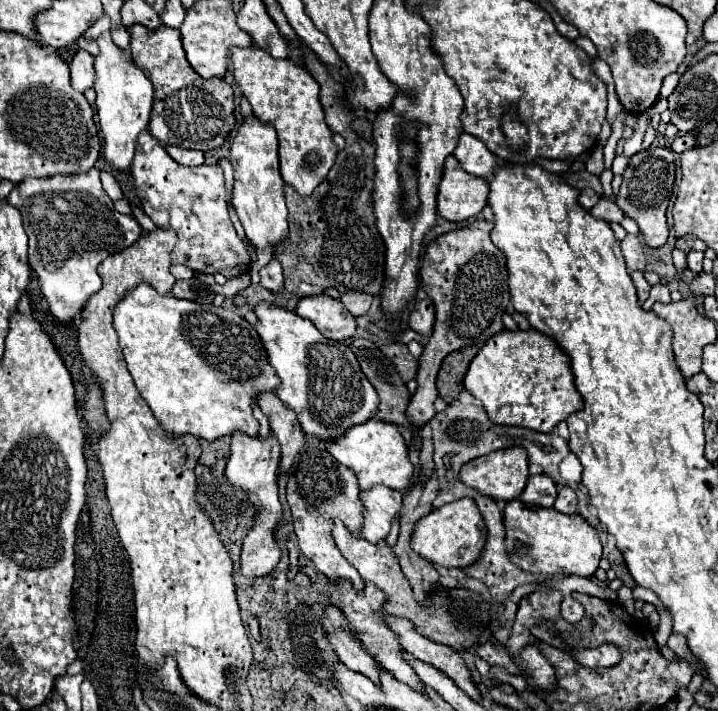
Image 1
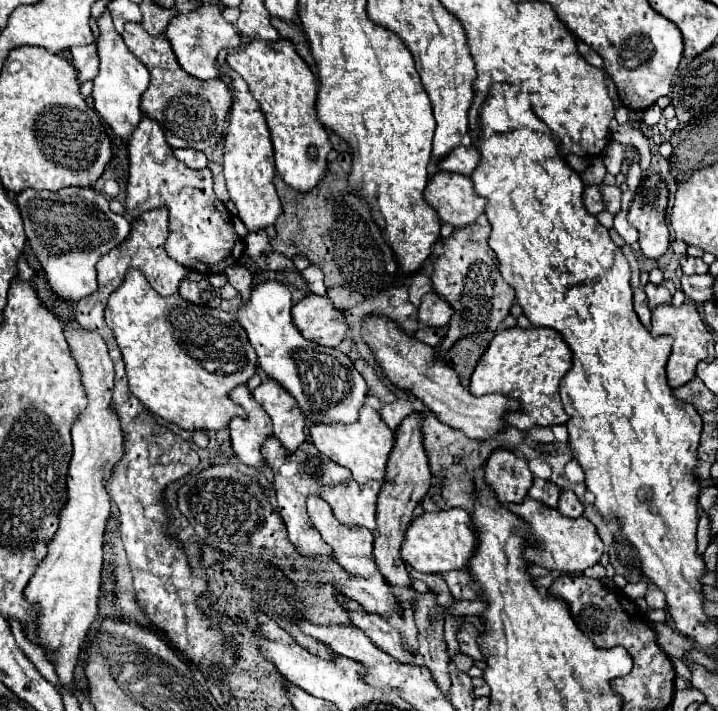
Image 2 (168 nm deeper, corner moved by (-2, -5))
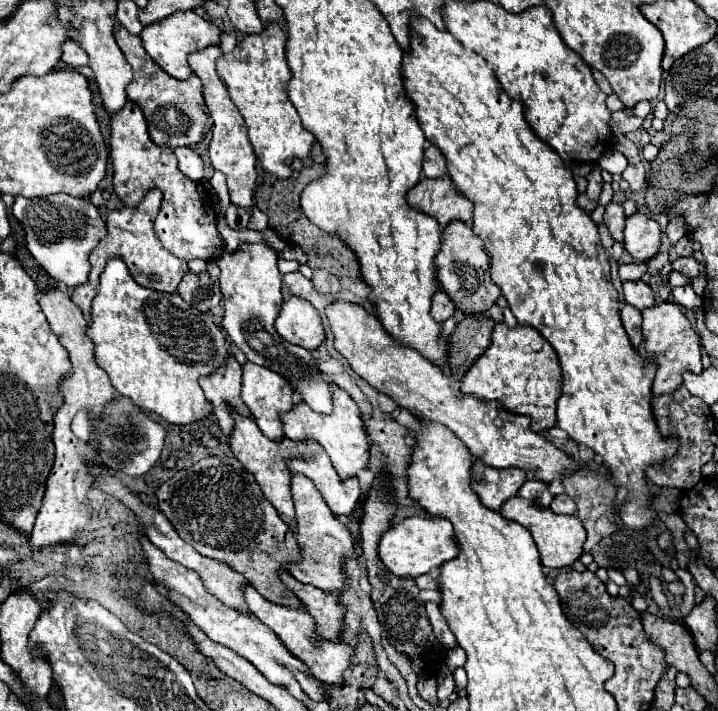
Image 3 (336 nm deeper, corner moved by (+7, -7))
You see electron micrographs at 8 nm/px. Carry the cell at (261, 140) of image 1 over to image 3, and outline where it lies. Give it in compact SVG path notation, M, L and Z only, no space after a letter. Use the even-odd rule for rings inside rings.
M207 46L205 50L193 52L187 56L189 66L193 68L193 74L201 78L203 82L203 98L205 98L205 106L209 110L209 116L213 120L213 138L209 144L209 156L211 156L211 164L215 170L223 172L227 176L227 186L229 186L229 196L231 202L235 206L241 206L245 210L253 208L253 186L257 180L257 172L255 172L255 152L253 146L247 138L247 128L243 126L243 118L239 114L239 110L235 108L233 100L227 94L225 84L221 84L217 72L215 72L215 60L221 56L221 48L219 46Z

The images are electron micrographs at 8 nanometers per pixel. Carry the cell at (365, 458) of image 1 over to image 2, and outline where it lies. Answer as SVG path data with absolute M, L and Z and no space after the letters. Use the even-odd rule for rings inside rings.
M364 406L360 410L360 418L354 424L336 424L336 426L314 424L310 428L310 438L324 456L348 468L360 486L364 486L370 480L386 482L386 462L394 448L394 432L382 422L380 414L370 406Z

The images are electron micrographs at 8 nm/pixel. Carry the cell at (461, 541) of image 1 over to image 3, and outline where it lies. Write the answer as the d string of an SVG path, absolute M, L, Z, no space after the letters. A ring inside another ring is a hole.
M413 516L395 522L379 540L379 558L395 576L411 576L417 578L427 574L433 568L439 568L447 560L457 556L457 542L453 538L453 526L449 520L439 516Z

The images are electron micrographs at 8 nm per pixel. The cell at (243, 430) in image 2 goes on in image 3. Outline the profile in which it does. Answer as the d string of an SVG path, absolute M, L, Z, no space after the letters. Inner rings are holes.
M227 356L227 362L217 368L215 372L199 378L199 384L205 392L205 398L213 404L213 412L217 416L217 422L227 436L233 428L233 416L229 408L235 412L247 416L249 410L245 404L241 404L241 364L235 360L235 356Z

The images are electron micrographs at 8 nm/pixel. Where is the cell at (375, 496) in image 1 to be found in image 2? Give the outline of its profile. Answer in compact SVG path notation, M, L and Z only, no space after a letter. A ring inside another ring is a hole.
M354 480L350 486L336 486L336 488L326 488L322 490L322 498L332 506L334 516L348 528L368 528L372 534L376 534L376 500L382 484L380 482L368 482L366 486L358 486Z

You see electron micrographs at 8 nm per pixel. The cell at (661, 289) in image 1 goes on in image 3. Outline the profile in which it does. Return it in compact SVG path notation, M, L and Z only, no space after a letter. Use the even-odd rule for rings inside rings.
M643 280L623 282L623 294L625 294L625 302L635 306L637 310L645 310L655 304L655 294Z

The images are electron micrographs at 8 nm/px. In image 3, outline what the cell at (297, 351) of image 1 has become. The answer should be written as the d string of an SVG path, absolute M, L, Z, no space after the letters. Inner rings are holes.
M241 244L235 252L223 252L217 258L217 266L221 270L219 274L219 282L221 282L221 292L223 292L223 302L225 302L225 316L223 316L223 328L227 330L229 338L245 352L247 360L265 368L271 368L279 374L283 374L295 390L301 392L301 398L315 410L321 414L329 414L331 412L331 398L329 398L329 388L331 382L319 372L317 362L313 358L313 354L301 346L289 344L285 342L277 330L275 330L275 318L281 306L281 272L277 270L277 254L267 246L267 244Z

